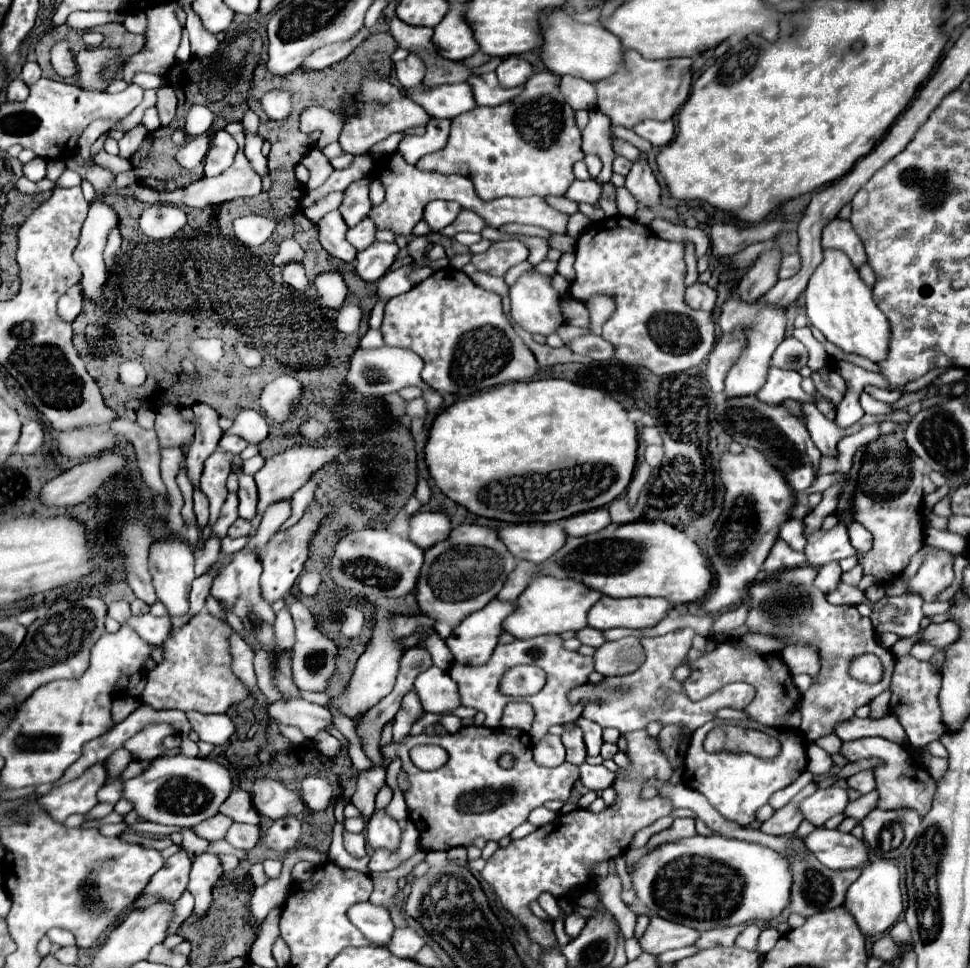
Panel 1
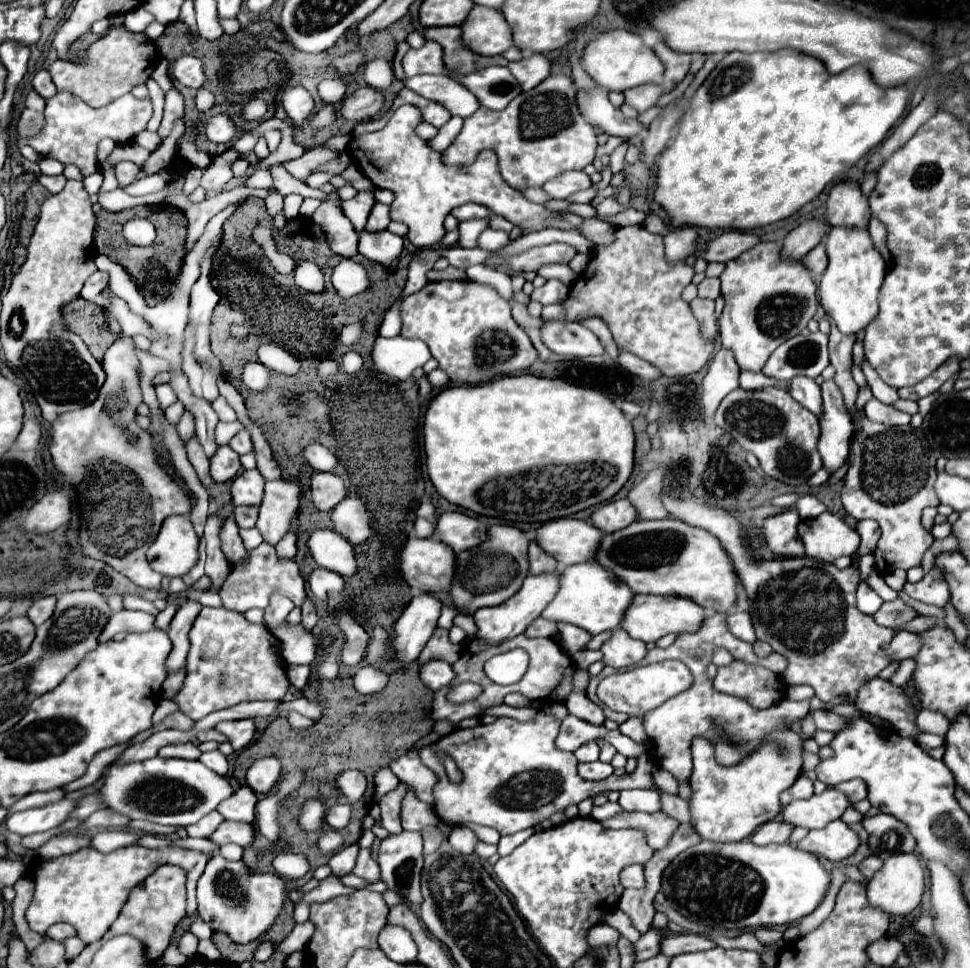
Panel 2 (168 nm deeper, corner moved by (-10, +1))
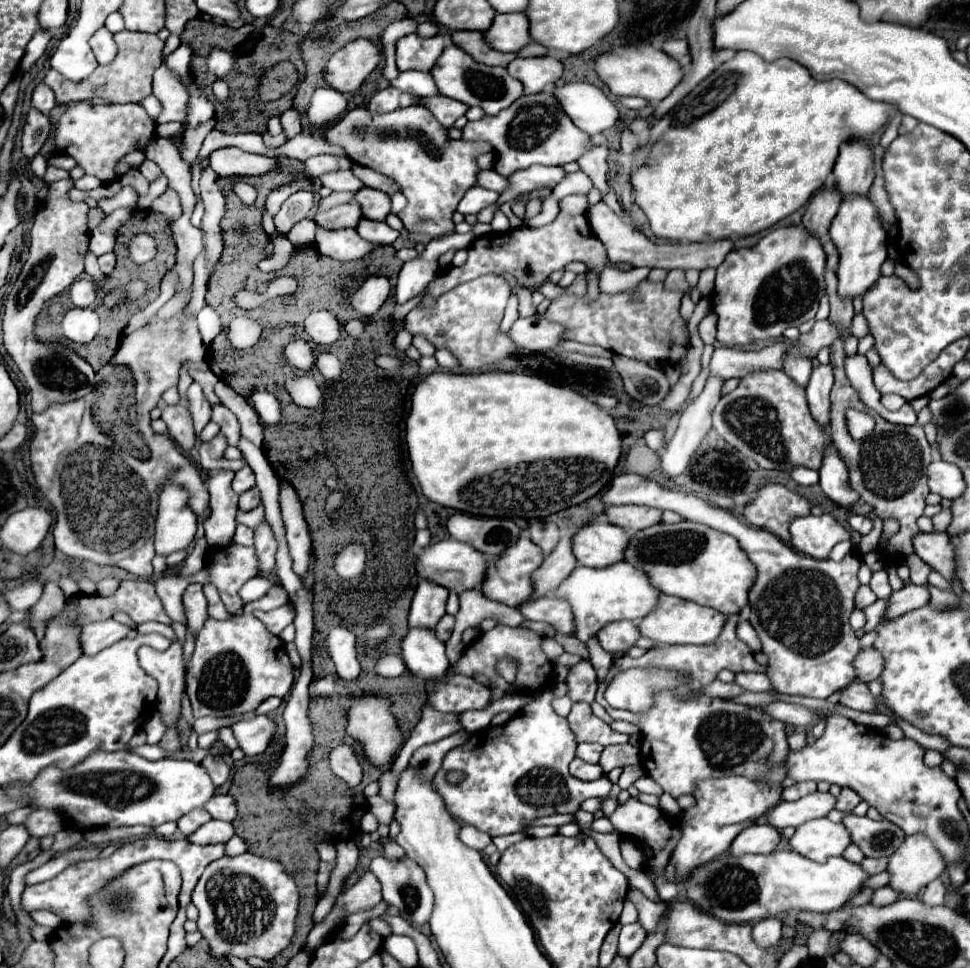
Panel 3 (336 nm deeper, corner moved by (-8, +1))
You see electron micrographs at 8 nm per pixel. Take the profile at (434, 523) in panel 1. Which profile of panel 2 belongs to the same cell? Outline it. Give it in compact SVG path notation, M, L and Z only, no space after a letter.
M442 513L432 537L444 541L458 553L486 541L486 525L480 519L464 513Z

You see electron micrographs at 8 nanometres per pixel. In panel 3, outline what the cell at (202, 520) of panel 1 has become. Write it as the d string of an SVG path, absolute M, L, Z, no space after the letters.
M164 405L162 419L168 425L170 437L184 449L190 451L196 443L196 433L192 427L192 417L184 405Z

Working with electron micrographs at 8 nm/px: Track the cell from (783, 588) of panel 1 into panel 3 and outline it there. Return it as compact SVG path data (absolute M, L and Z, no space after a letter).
M632 473L616 475L610 481L610 487L602 493L600 501L604 507L634 503L670 509L688 521L708 525L738 539L740 547L758 569L758 579L750 591L750 623L762 641L762 653L768 657L766 675L780 693L826 699L854 681L852 661L860 653L860 639L854 635L848 617L854 611L854 595L860 587L856 573L862 557L856 549L852 549L842 561L818 561L806 557L804 553L788 547L776 535L742 523L726 509L712 507L704 499L690 493L662 489L658 483Z

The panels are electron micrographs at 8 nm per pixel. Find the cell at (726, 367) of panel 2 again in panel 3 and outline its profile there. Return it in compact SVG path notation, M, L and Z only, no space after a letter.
M710 377L706 381L706 387L704 391L682 411L682 417L680 417L680 423L678 423L678 429L674 433L674 437L670 439L662 459L660 459L660 469L664 475L668 477L678 477L684 473L684 469L688 467L688 461L692 457L692 453L700 447L702 439L706 437L706 433L712 429L712 411L714 411L714 405L720 401L720 387L722 387L722 379L718 377Z

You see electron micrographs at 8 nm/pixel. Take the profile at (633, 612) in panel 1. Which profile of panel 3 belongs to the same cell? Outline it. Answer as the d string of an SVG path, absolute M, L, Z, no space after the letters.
M662 595L658 607L642 621L638 621L638 629L644 637L666 645L710 645L720 635L726 619L728 617L724 613L718 613L716 609L702 607L698 603L692 603L680 597Z

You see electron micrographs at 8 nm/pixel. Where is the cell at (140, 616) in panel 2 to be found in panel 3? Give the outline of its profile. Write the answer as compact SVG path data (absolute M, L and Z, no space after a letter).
M114 619L88 623L80 629L82 655L88 655L88 657L92 657L94 653L114 645L120 639L124 639L124 625L114 621Z

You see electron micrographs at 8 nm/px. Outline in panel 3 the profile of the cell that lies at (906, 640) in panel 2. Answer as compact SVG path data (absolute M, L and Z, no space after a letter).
M872 647L866 651L860 651L858 657L854 659L854 669L856 669L856 679L860 683L870 683L878 679L882 673L882 655Z

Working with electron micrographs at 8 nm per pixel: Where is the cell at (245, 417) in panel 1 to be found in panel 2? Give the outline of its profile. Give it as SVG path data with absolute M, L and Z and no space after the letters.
M234 421L234 423L218 423L218 427L216 427L216 443L218 445L226 445L242 429L244 429L244 425L240 425L240 421Z

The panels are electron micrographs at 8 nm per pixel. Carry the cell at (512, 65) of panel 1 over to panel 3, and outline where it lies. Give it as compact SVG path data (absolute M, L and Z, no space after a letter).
M552 55L528 59L516 57L508 65L508 73L524 85L524 95L542 93L544 89L554 85L562 77L562 69L562 63Z

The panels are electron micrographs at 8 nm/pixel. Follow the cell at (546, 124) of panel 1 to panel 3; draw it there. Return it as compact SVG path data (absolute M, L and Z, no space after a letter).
M548 91L524 95L496 117L468 121L462 129L462 139L490 143L496 151L494 169L504 177L510 177L514 171L526 169L530 165L562 165L578 161L592 147L590 137L582 133L582 129L578 129L570 117L566 117Z

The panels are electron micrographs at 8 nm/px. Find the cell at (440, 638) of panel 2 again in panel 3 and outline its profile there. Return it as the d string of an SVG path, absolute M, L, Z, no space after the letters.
M446 613L436 625L436 635L440 637L440 641L448 641L448 637L452 633L452 627L454 627L454 615Z

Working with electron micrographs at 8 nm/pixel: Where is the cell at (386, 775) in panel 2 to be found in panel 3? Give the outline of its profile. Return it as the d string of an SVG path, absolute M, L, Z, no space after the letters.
M370 797L368 799L368 807L378 817L380 823L384 823L384 825L392 823L392 819L394 819L394 805L392 803L384 801L382 797Z

